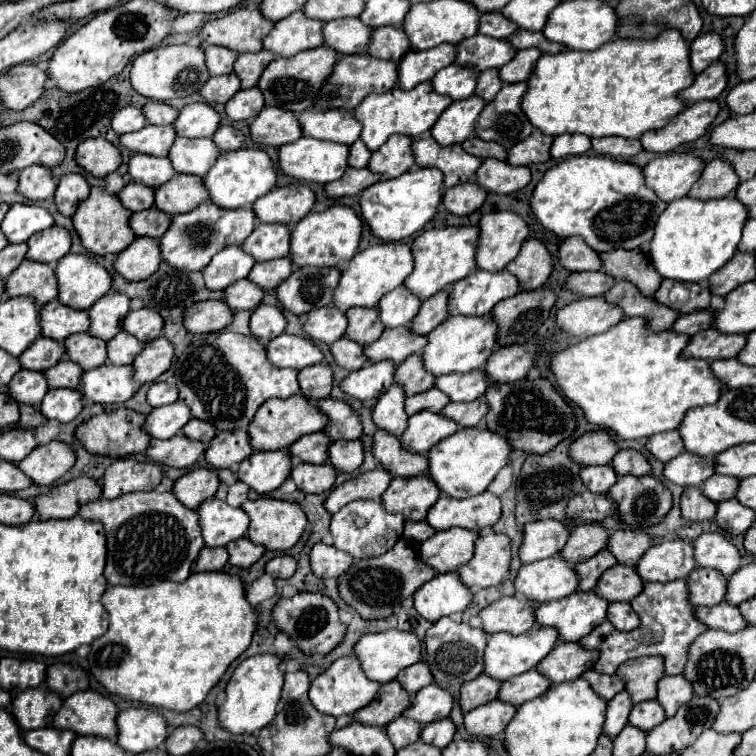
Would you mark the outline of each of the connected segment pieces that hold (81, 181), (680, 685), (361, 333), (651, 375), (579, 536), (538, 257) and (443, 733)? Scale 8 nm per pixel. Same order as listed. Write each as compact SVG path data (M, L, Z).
M68 173L60 179L60 185L56 189L56 207L62 215L72 217L78 209L78 205L90 195L90 185L80 173Z
M664 675L658 683L658 701L664 707L666 715L672 717L680 705L688 703L692 699L692 685L688 685L688 679L684 675L676 675L676 677L668 677Z
M378 307L374 309L348 309L348 329L346 329L346 337L354 339L362 345L370 345L372 341L376 341L382 331L384 325L378 317Z
M628 317L606 333L592 335L550 355L550 367L566 401L580 407L586 419L622 439L652 437L678 429L686 411L712 405L726 385L716 379L710 361L682 357L690 337L684 333L652 331L642 317Z
M582 523L572 529L572 535L562 549L562 557L570 563L576 565L584 559L594 557L598 551L608 547L608 537L610 533L602 527L602 523Z
M530 237L522 245L520 255L506 269L520 279L520 289L528 291L528 289L542 287L550 277L552 267L554 263L548 247L540 239Z
M446 717L446 719L440 719L440 721L428 723L422 729L420 737L422 737L422 741L444 749L454 739L454 733L456 733L456 725L454 725L454 721L450 717Z

